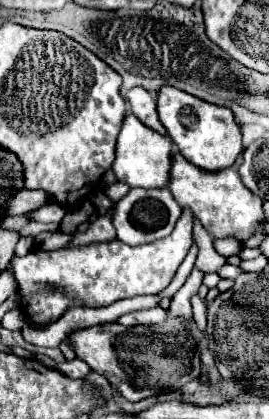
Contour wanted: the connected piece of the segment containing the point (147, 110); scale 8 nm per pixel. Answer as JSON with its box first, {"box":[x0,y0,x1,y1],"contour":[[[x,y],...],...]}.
{"box":[126,88,166,134],"contour":[[[132,88],[126,94],[126,100],[128,100],[130,110],[134,112],[134,116],[138,116],[140,122],[150,126],[158,134],[166,134],[166,128],[162,126],[162,122],[158,120],[158,114],[156,114],[156,102],[150,98],[150,94],[144,88]]]}

